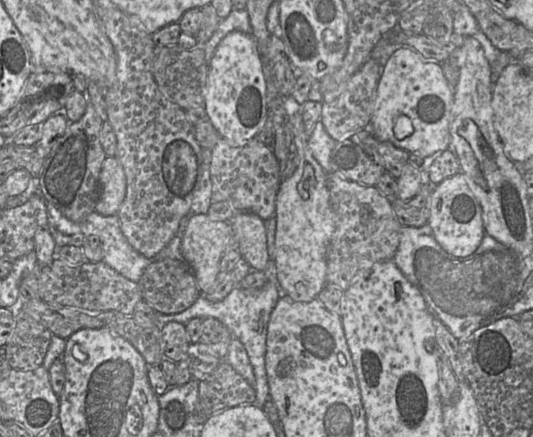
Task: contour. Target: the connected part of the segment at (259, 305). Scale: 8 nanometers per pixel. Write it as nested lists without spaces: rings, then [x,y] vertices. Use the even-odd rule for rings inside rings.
[[[271,282],[266,283],[260,289],[235,288],[224,300],[219,302],[211,302],[205,296],[201,295],[197,301],[184,312],[171,315],[156,312],[155,325],[162,328],[169,322],[186,324],[193,318],[205,317],[214,317],[220,320],[230,330],[232,336],[238,339],[245,346],[256,378],[256,402],[254,404],[263,406],[270,399],[270,390],[266,371],[268,325],[271,313],[279,299],[279,290]]]

